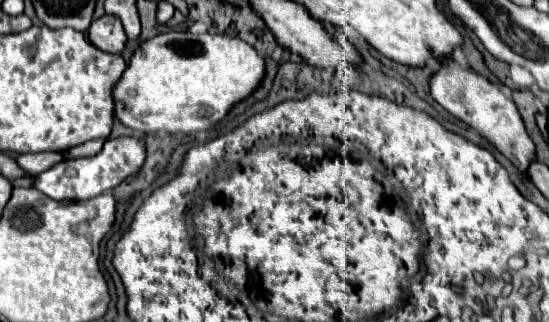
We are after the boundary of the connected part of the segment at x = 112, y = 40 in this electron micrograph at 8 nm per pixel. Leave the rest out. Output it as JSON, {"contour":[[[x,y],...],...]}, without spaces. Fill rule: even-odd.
{"contour":[[[102,16],[94,20],[88,28],[88,38],[90,42],[104,50],[104,52],[122,52],[126,46],[126,32],[120,24],[118,16]]]}

